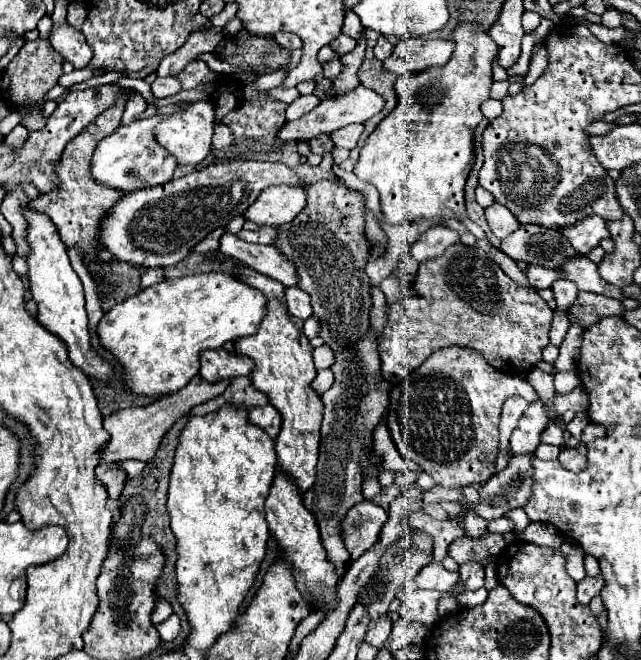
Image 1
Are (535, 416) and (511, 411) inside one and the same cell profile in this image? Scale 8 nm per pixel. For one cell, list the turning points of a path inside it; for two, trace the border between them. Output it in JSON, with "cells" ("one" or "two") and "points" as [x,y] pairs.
{"cells":"two","points":[[509,451],[510,436],[516,429],[520,418],[524,416],[529,403]]}

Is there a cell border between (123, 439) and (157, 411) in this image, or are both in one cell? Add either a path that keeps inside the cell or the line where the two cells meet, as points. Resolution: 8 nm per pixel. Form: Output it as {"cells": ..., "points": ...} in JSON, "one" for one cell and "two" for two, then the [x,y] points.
{"cells":"one","points":[[142,427]]}

